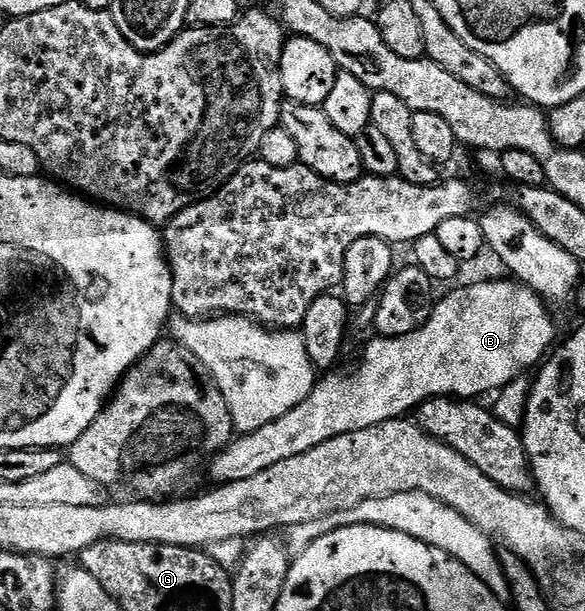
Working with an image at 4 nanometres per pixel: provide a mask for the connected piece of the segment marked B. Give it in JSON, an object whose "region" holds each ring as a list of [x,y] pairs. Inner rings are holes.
{"region":[[[510,281],[511,283],[471,283],[468,287],[459,287],[456,291],[451,291],[447,296],[440,298],[436,302],[433,313],[429,317],[429,321],[421,329],[417,329],[413,333],[409,333],[405,337],[397,337],[396,339],[384,339],[375,337],[375,340],[368,345],[363,351],[363,360],[356,365],[355,371],[351,371],[348,375],[331,375],[335,373],[327,373],[327,375],[316,382],[315,387],[309,393],[309,397],[305,397],[305,401],[301,401],[301,405],[297,405],[297,409],[293,409],[289,413],[285,413],[285,417],[277,417],[277,421],[269,421],[269,425],[265,425],[261,429],[257,429],[248,435],[240,434],[238,437],[232,438],[224,451],[219,452],[214,456],[209,463],[211,467],[211,483],[222,485],[232,483],[233,481],[245,481],[245,477],[257,477],[257,473],[261,473],[261,469],[269,469],[269,465],[277,465],[277,461],[289,461],[289,457],[297,457],[301,453],[309,453],[309,449],[317,449],[317,445],[325,445],[325,441],[329,441],[338,435],[345,433],[353,433],[361,429],[369,429],[373,425],[381,425],[390,419],[402,419],[408,413],[414,412],[418,407],[426,401],[426,399],[437,399],[440,397],[454,397],[464,401],[475,401],[480,397],[478,395],[490,396],[505,385],[509,385],[509,381],[520,378],[527,370],[538,368],[540,364],[546,360],[549,352],[556,346],[557,338],[555,339],[555,323],[551,320],[551,315],[548,304],[536,293],[532,287],[525,287],[518,281]]]}

